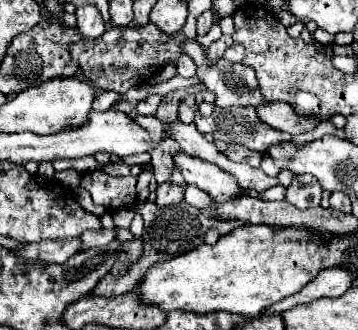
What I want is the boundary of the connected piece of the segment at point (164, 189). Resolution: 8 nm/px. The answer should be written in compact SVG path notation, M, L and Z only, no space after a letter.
M167 180L167 182L159 184L159 188L155 190L155 194L157 194L157 200L155 200L155 202L157 202L159 206L167 206L167 204L177 204L177 202L181 202L185 190L183 190L183 186L173 184L171 180Z

